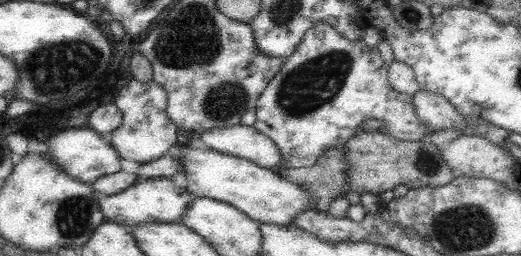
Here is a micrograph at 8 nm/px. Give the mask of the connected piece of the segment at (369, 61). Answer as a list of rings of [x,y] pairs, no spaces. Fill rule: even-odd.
[[[317,23],[303,37],[297,49],[283,61],[275,77],[265,85],[255,101],[253,129],[269,137],[281,151],[281,165],[287,169],[309,169],[329,149],[345,145],[367,119],[383,121],[381,133],[397,141],[425,141],[427,127],[419,121],[413,107],[413,97],[399,95],[389,85],[389,65],[383,63],[377,47],[367,47],[361,39],[349,41],[327,23]]]

